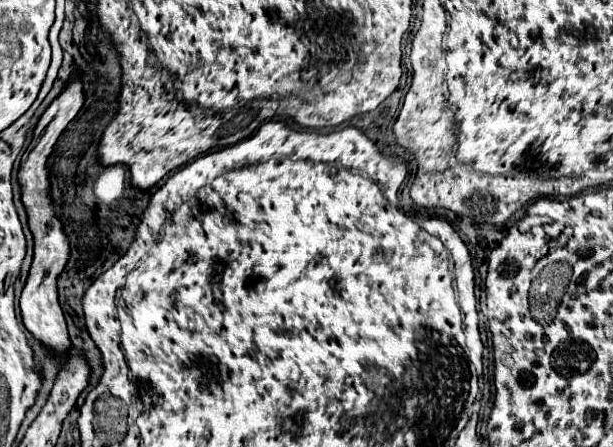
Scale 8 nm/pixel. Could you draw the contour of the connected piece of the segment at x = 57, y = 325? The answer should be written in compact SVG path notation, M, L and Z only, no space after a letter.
M76 74L68 82L66 90L46 108L46 112L38 120L38 126L34 130L34 138L32 138L26 154L22 156L20 170L18 170L18 184L20 184L20 194L22 194L20 200L26 208L28 226L30 226L30 232L34 236L34 260L32 260L32 266L30 266L26 286L24 286L22 296L20 296L22 320L24 320L26 330L30 330L44 346L48 346L56 352L58 360L62 360L62 356L66 354L66 348L70 348L70 338L68 338L64 314L62 314L62 308L58 304L58 284L56 284L58 276L62 274L62 270L64 270L64 266L70 258L70 240L64 232L64 224L56 216L54 200L50 198L50 170L48 170L46 162L48 162L48 156L52 154L54 144L58 142L60 134L64 132L68 122L82 108L82 100L84 100L82 76Z

